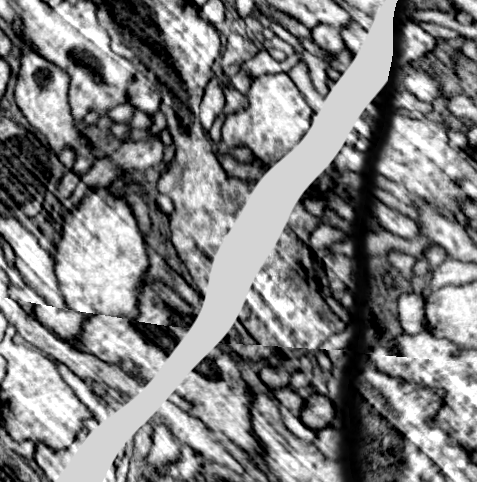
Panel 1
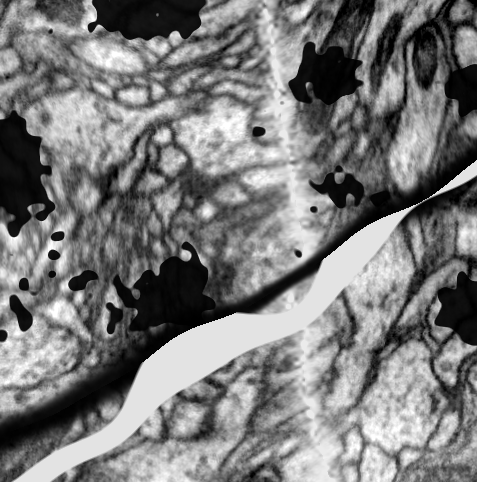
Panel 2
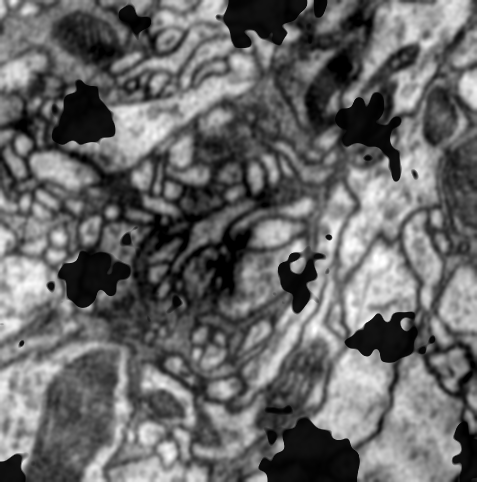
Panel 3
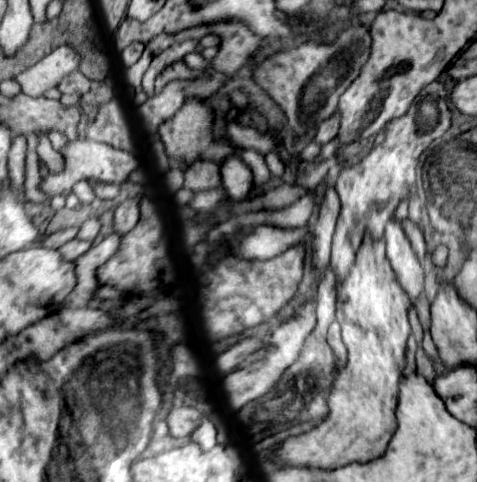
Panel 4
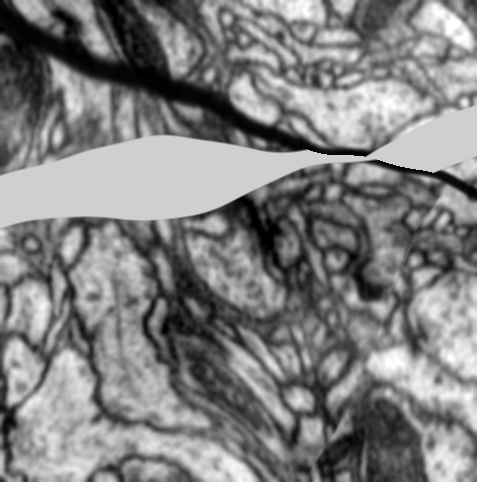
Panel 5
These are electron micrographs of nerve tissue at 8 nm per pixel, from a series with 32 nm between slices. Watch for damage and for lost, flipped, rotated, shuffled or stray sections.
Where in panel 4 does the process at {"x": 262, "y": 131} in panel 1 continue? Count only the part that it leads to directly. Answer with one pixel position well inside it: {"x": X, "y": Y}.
{"x": 186, "y": 138}

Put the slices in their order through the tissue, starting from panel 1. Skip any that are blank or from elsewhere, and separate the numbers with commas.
1, 2, 5, 4, 3

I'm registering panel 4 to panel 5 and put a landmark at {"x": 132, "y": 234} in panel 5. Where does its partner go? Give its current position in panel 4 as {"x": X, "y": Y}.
{"x": 352, "y": 241}

